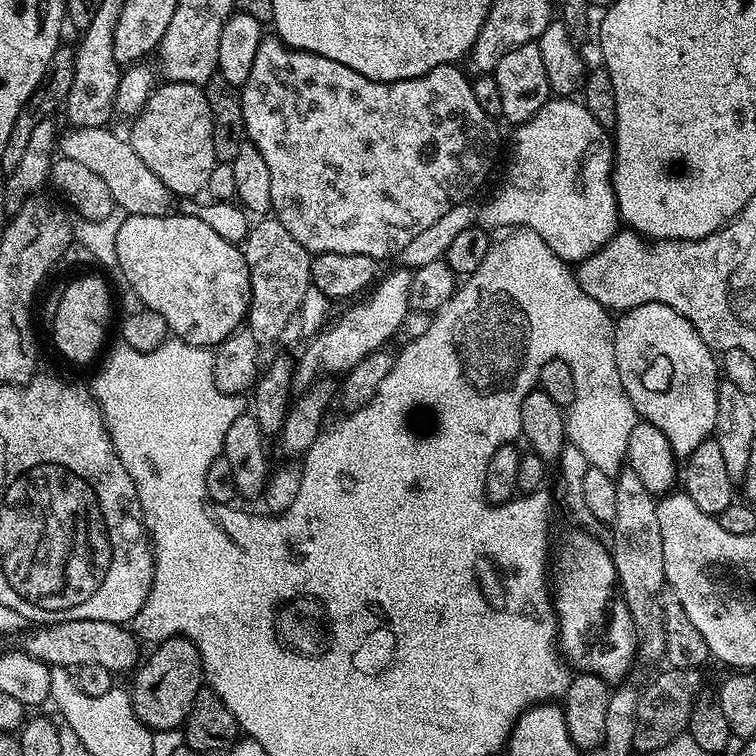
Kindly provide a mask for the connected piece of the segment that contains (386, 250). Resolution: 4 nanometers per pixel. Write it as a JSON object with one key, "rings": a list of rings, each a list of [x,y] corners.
{"rings":[[[265,38],[258,46],[254,54],[254,66],[250,66],[250,78],[246,78],[240,92],[244,131],[270,169],[270,198],[275,219],[280,220],[282,226],[286,226],[286,230],[290,230],[290,234],[294,234],[294,238],[298,238],[298,242],[302,242],[309,253],[366,254],[377,262],[383,261],[383,256],[395,257],[406,246],[410,246],[410,241],[418,238],[426,226],[438,222],[446,210],[468,198],[487,178],[492,147],[496,144],[492,137],[494,120],[485,112],[473,81],[468,81],[458,69],[456,64],[443,64],[409,80],[371,80],[358,74],[358,70],[350,70],[350,66],[342,66],[342,62],[334,62],[313,52],[303,52],[300,48],[289,48],[279,38]]]}

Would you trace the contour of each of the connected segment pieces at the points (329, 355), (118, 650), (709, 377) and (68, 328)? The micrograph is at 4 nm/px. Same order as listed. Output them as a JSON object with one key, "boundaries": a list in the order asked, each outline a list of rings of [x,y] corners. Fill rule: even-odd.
{"boundaries":[[[[399,271],[390,273],[384,281],[381,279],[358,302],[361,304],[348,309],[334,326],[329,325],[307,343],[309,346],[305,348],[299,360],[297,358],[293,367],[293,385],[297,389],[306,390],[316,380],[323,379],[325,376],[335,376],[334,374],[340,372],[353,371],[360,360],[372,352],[383,349],[387,345],[387,340],[399,333],[403,319],[410,311],[408,291],[412,281],[411,271]]],[[[67,620],[61,624],[49,624],[37,627],[36,632],[28,636],[28,641],[22,644],[23,651],[43,664],[75,670],[82,664],[97,664],[106,666],[114,674],[131,673],[141,663],[141,641],[123,624],[98,622],[97,620]]],[[[643,304],[619,313],[614,324],[612,341],[621,385],[633,404],[637,417],[657,427],[669,440],[677,457],[687,458],[716,430],[718,360],[717,357],[716,360],[712,357],[715,356],[713,349],[709,348],[696,327],[685,316],[665,304]]],[[[84,276],[73,284],[63,285],[64,293],[58,312],[50,324],[56,348],[72,364],[88,364],[100,352],[108,336],[108,319],[112,316],[112,296],[108,284],[100,276]]]]}

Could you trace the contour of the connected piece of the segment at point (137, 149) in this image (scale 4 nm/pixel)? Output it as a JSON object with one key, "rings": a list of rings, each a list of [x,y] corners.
{"rings":[[[173,80],[161,83],[131,124],[130,143],[134,153],[165,183],[173,197],[192,198],[198,190],[208,187],[216,159],[210,106],[201,85]]]}

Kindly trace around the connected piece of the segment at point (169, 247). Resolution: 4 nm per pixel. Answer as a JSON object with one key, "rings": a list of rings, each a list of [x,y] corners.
{"rings":[[[196,214],[158,217],[125,215],[120,220],[116,239],[115,267],[120,268],[126,283],[143,307],[160,312],[166,318],[169,333],[186,344],[211,349],[237,331],[245,323],[252,301],[252,286],[243,251],[199,219]]]}

